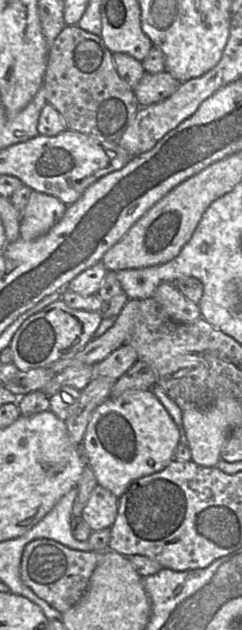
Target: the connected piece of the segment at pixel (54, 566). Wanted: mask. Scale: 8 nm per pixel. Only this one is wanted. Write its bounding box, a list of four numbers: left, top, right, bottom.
[20,539,103,614]

